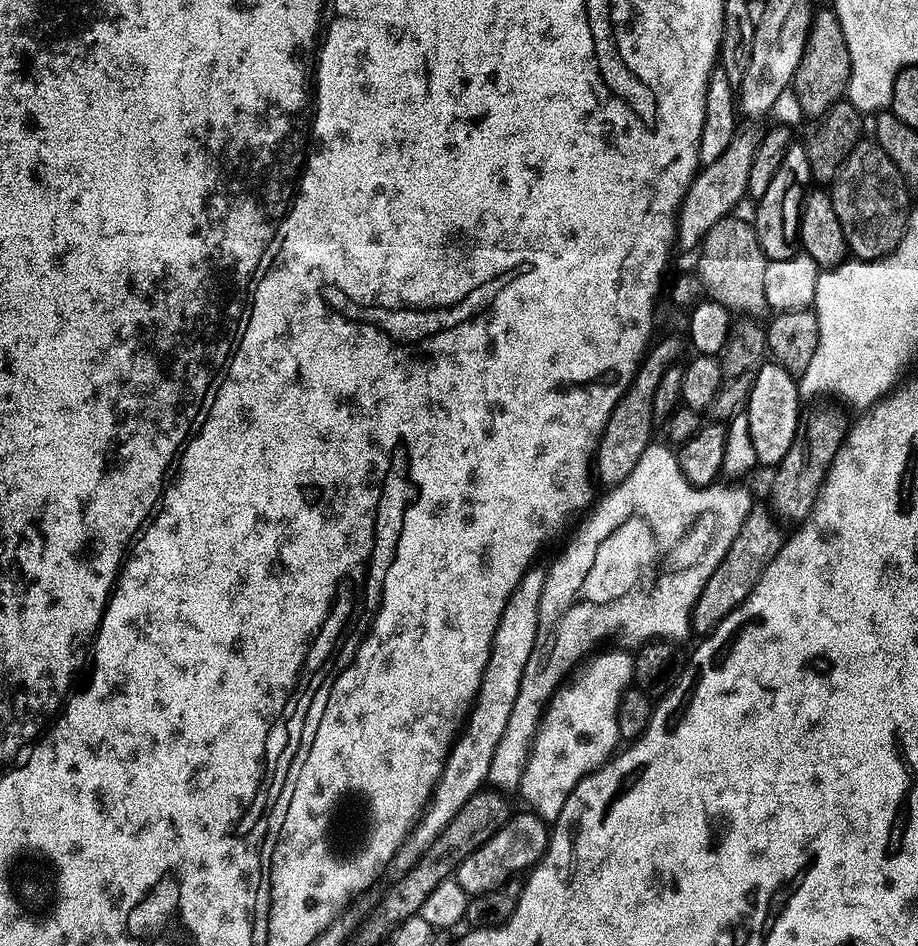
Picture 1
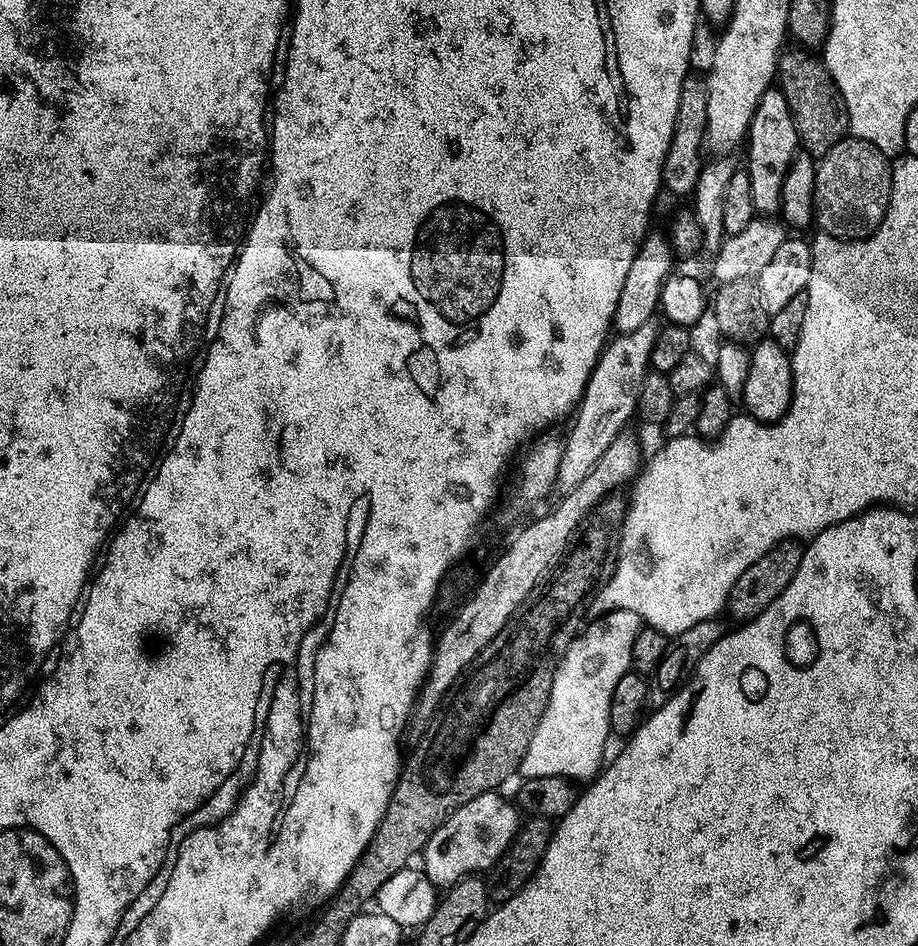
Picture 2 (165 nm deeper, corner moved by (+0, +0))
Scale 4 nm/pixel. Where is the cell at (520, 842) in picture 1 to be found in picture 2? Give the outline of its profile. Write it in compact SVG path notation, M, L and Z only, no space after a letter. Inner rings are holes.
M496 790L483 792L470 802L458 806L424 843L422 869L437 889L447 890L473 874L487 873L512 845L513 838L520 831L522 816L515 803L500 794Z

